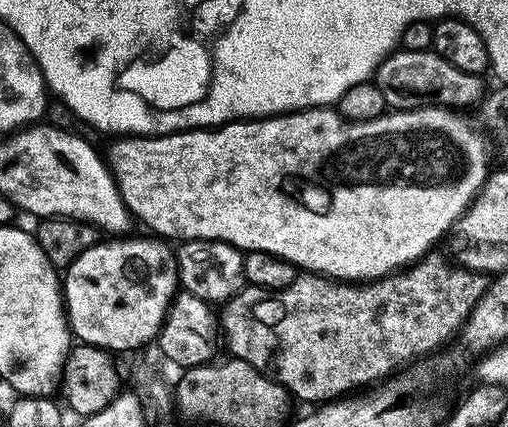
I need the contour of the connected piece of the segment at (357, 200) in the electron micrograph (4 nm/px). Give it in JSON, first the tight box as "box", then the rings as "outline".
{"box":[106,105,488,285],"outline":[[[421,105],[407,109],[389,110],[370,121],[352,121],[344,118],[339,110],[327,107],[309,107],[307,111],[289,111],[287,115],[269,115],[266,119],[241,119],[222,123],[211,129],[189,129],[174,131],[170,135],[138,135],[120,137],[106,151],[106,162],[116,179],[124,204],[137,220],[149,227],[153,236],[164,241],[186,239],[213,239],[228,243],[238,250],[251,253],[260,251],[263,255],[273,255],[292,263],[301,272],[323,275],[326,279],[347,281],[353,285],[365,281],[377,281],[401,269],[419,263],[440,238],[447,236],[452,227],[469,207],[487,182],[488,143],[472,128],[466,114],[445,105]]]}

